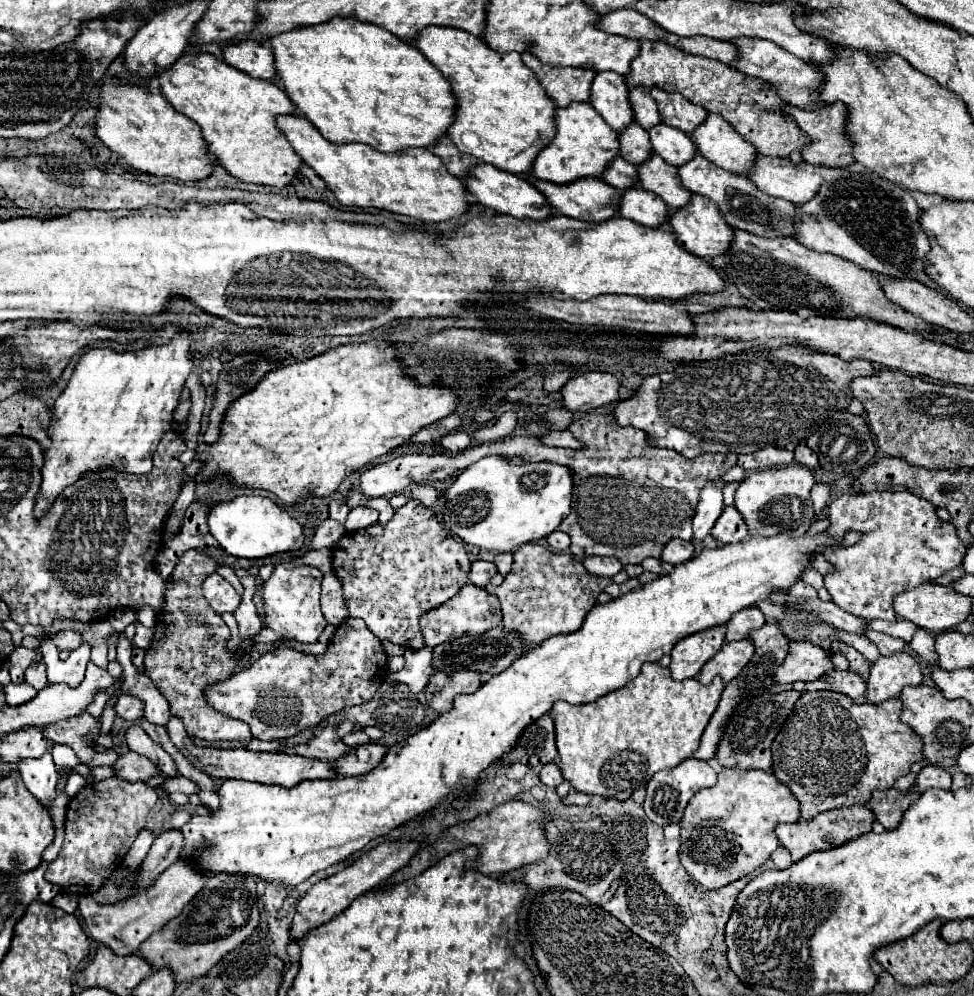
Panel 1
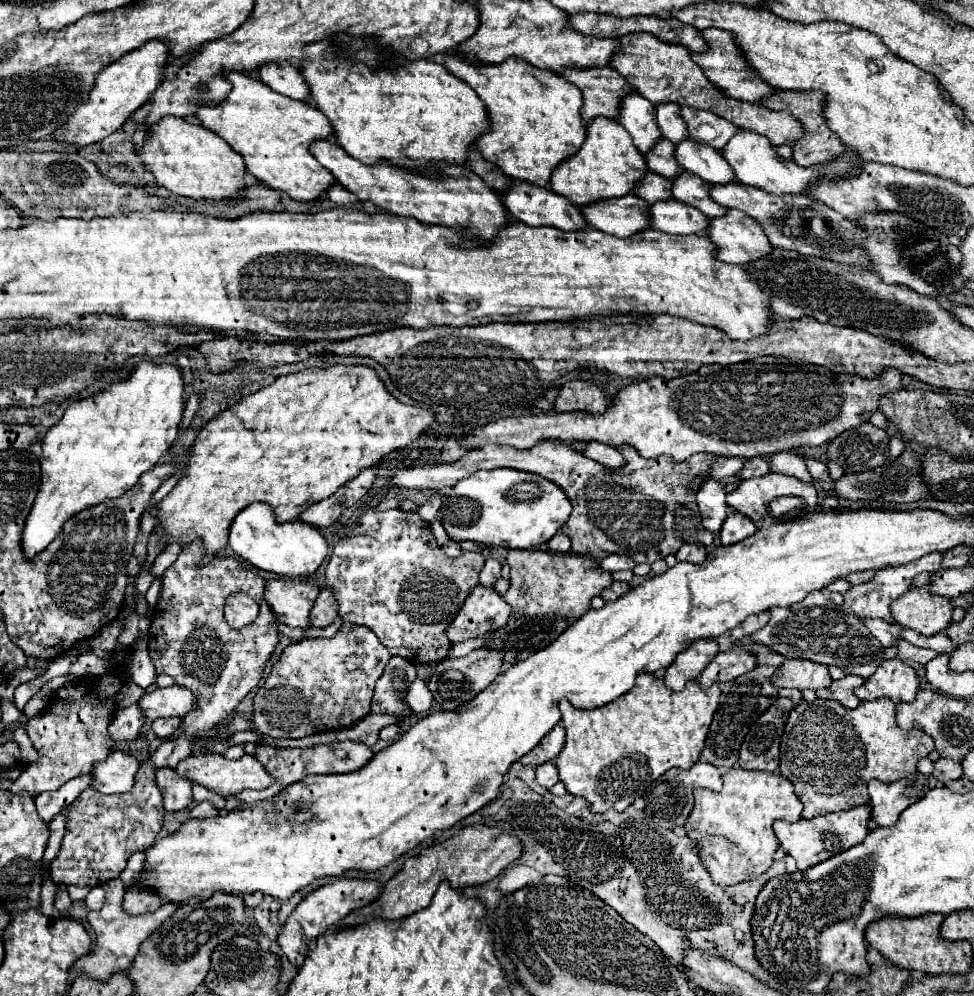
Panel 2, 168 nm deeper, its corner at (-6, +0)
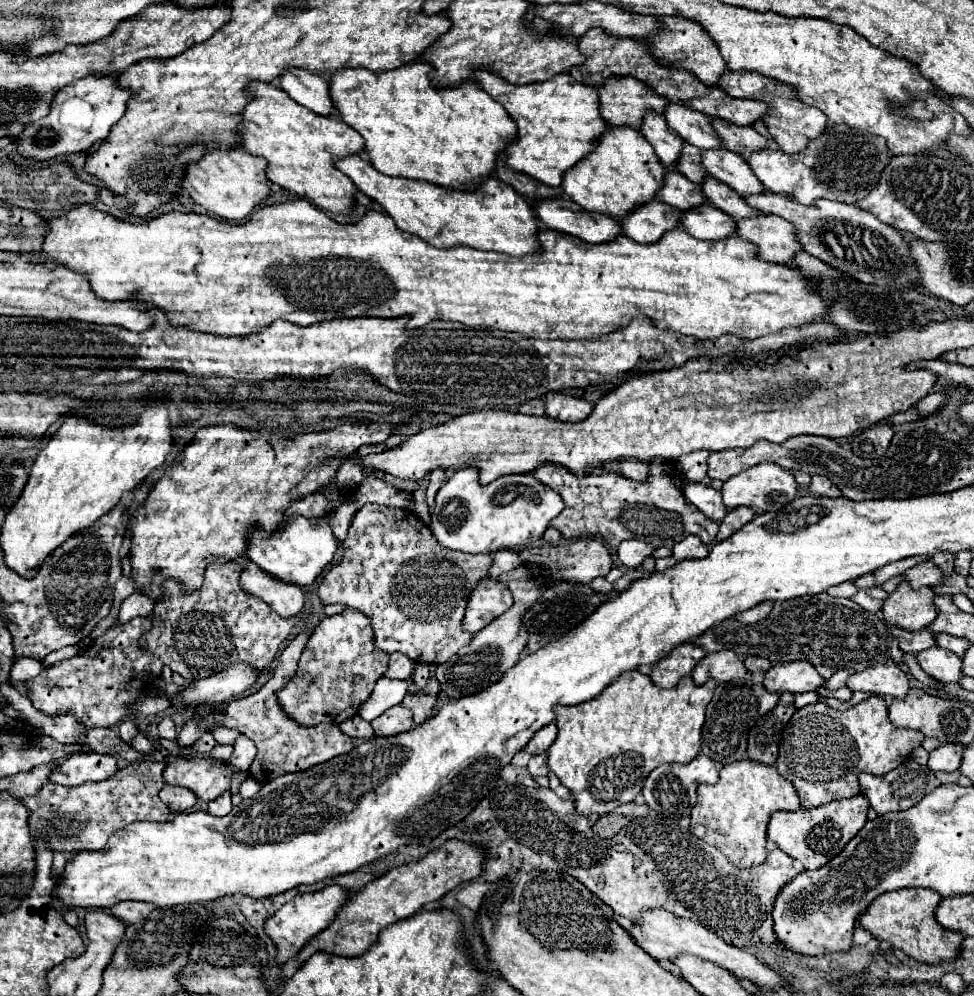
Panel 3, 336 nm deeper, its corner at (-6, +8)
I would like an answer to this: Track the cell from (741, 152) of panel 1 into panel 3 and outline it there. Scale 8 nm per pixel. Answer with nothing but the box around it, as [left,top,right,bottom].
[748,123,890,205]

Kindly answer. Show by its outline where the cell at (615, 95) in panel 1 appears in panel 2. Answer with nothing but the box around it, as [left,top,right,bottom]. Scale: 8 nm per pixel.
[618,93,662,155]

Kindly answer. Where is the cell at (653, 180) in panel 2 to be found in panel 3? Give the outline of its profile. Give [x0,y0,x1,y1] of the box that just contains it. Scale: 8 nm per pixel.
[656,171,706,211]

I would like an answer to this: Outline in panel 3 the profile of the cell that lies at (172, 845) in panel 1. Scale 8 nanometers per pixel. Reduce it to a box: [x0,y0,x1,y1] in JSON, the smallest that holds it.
[112,901,156,925]

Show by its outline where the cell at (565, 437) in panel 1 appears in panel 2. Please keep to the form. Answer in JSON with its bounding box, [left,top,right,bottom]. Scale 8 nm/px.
[584,443,624,469]

